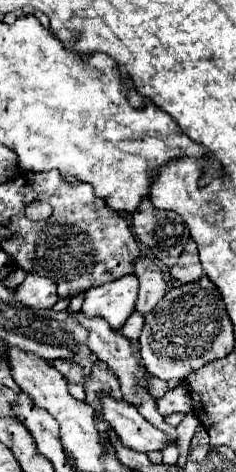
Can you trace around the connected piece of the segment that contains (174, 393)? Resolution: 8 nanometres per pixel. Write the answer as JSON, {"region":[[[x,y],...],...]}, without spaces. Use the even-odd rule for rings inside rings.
{"region":[[[182,387],[170,389],[156,403],[158,403],[158,413],[162,417],[168,417],[170,413],[176,413],[176,411],[182,411],[182,413],[190,413],[192,411],[192,401],[188,397],[188,391],[182,389]]]}

